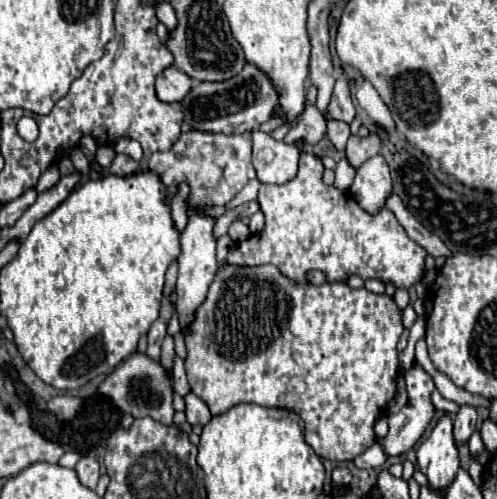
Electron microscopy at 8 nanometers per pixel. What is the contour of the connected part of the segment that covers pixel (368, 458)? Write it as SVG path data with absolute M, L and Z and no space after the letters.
M376 443L376 445L372 445L366 453L358 455L358 457L354 459L354 465L356 465L356 467L362 467L362 469L372 469L372 467L382 465L384 461L386 461L386 455L384 455L382 447Z

